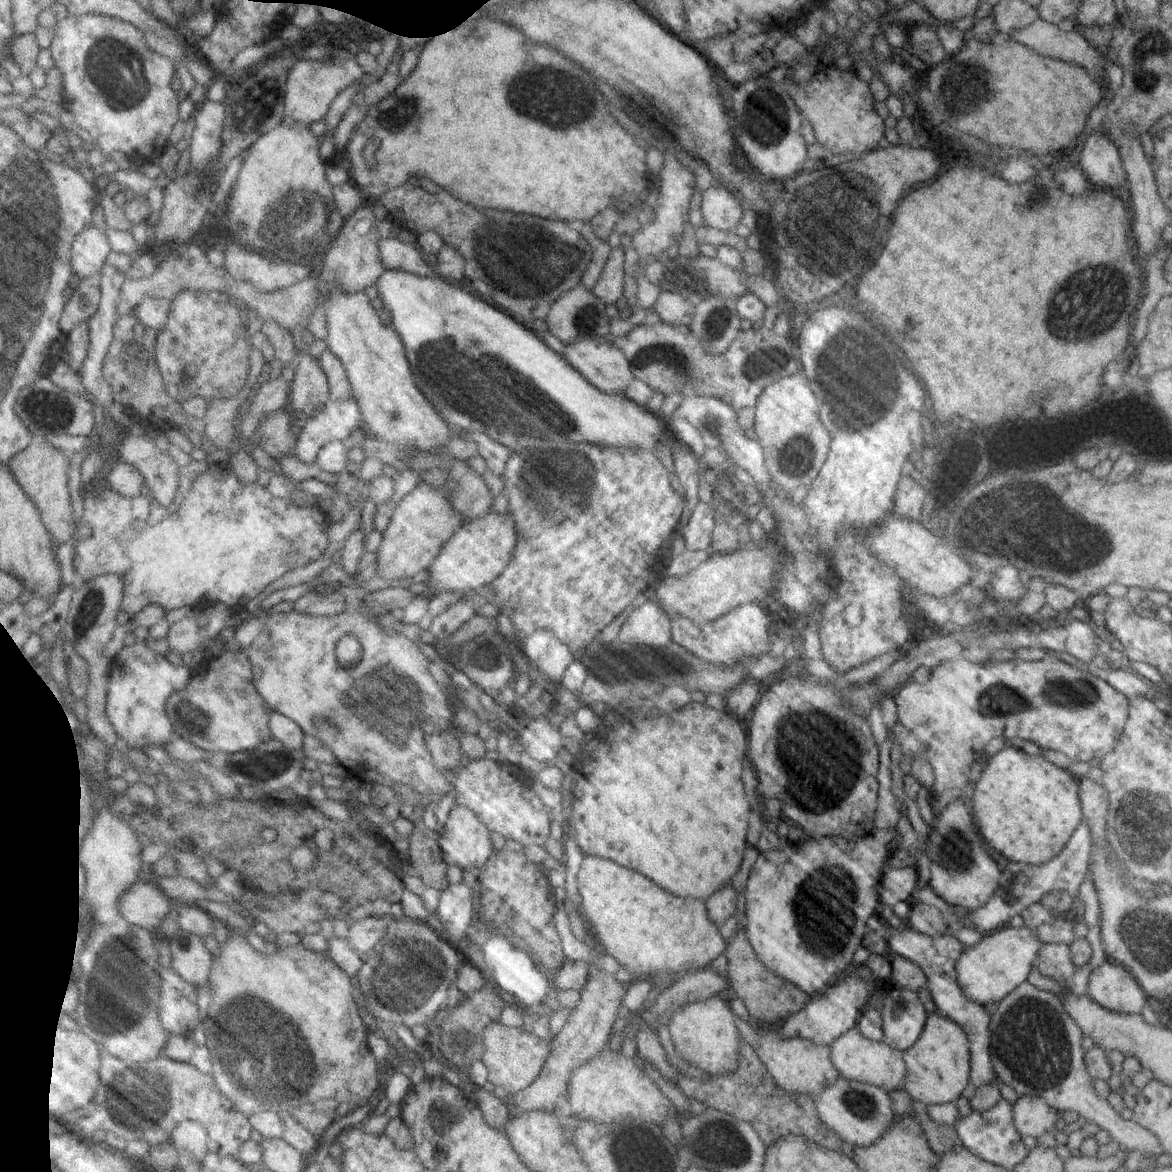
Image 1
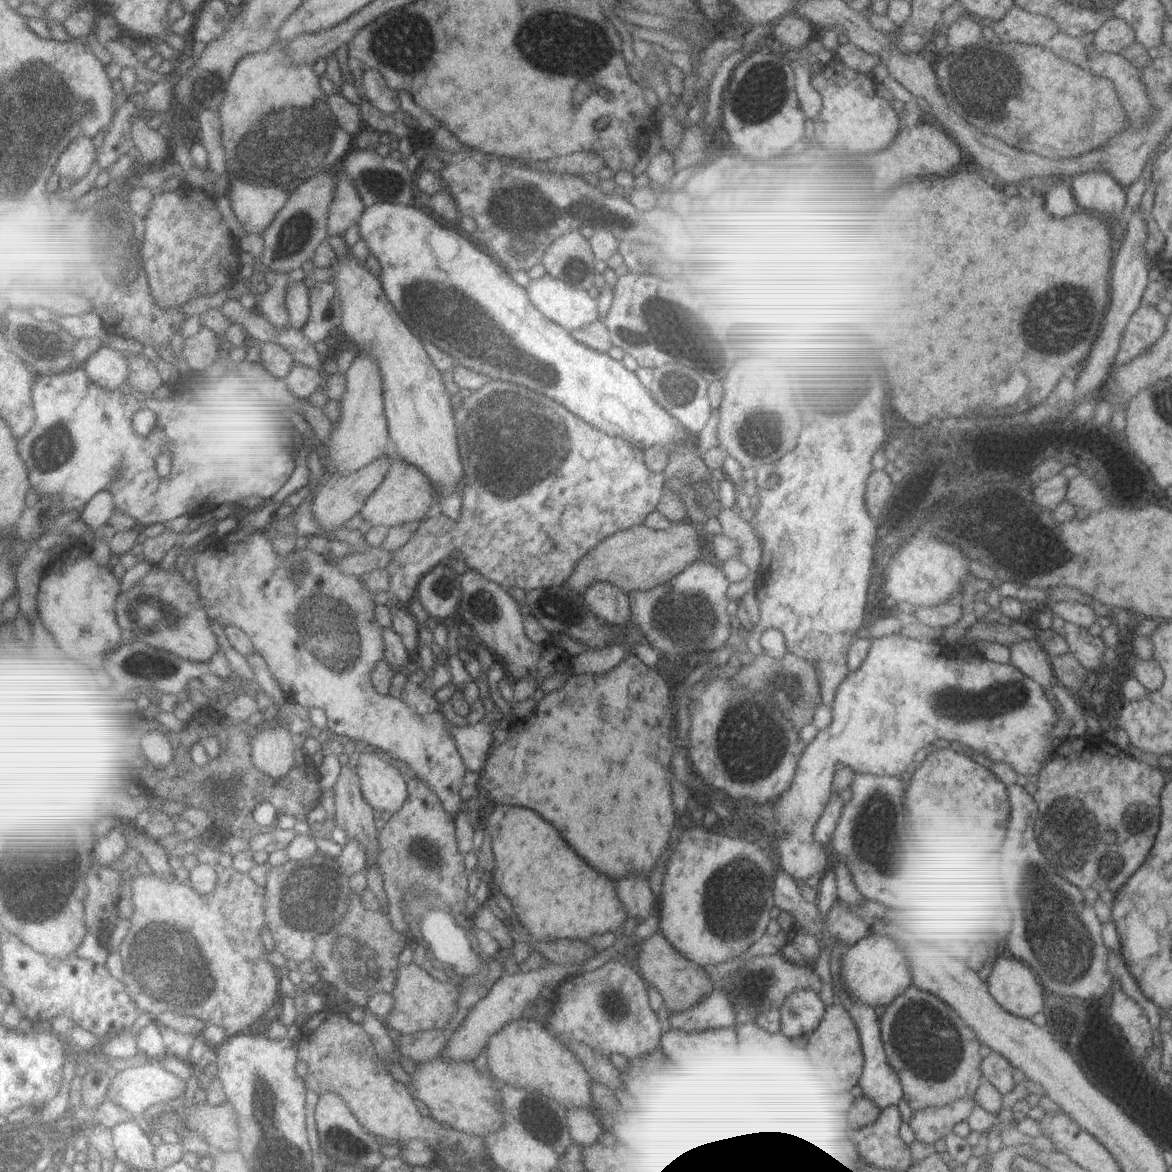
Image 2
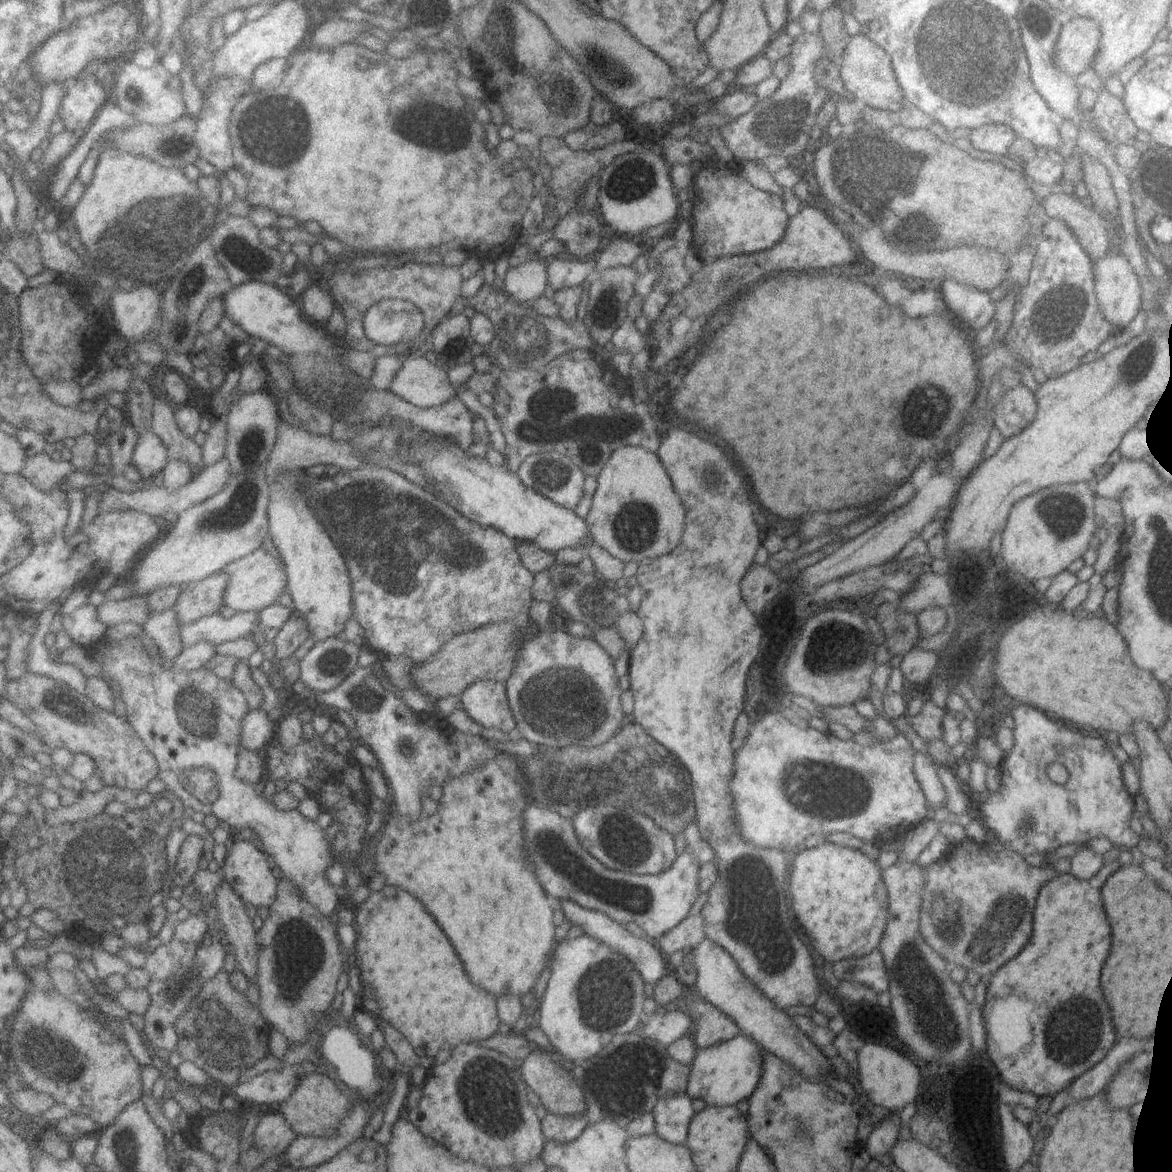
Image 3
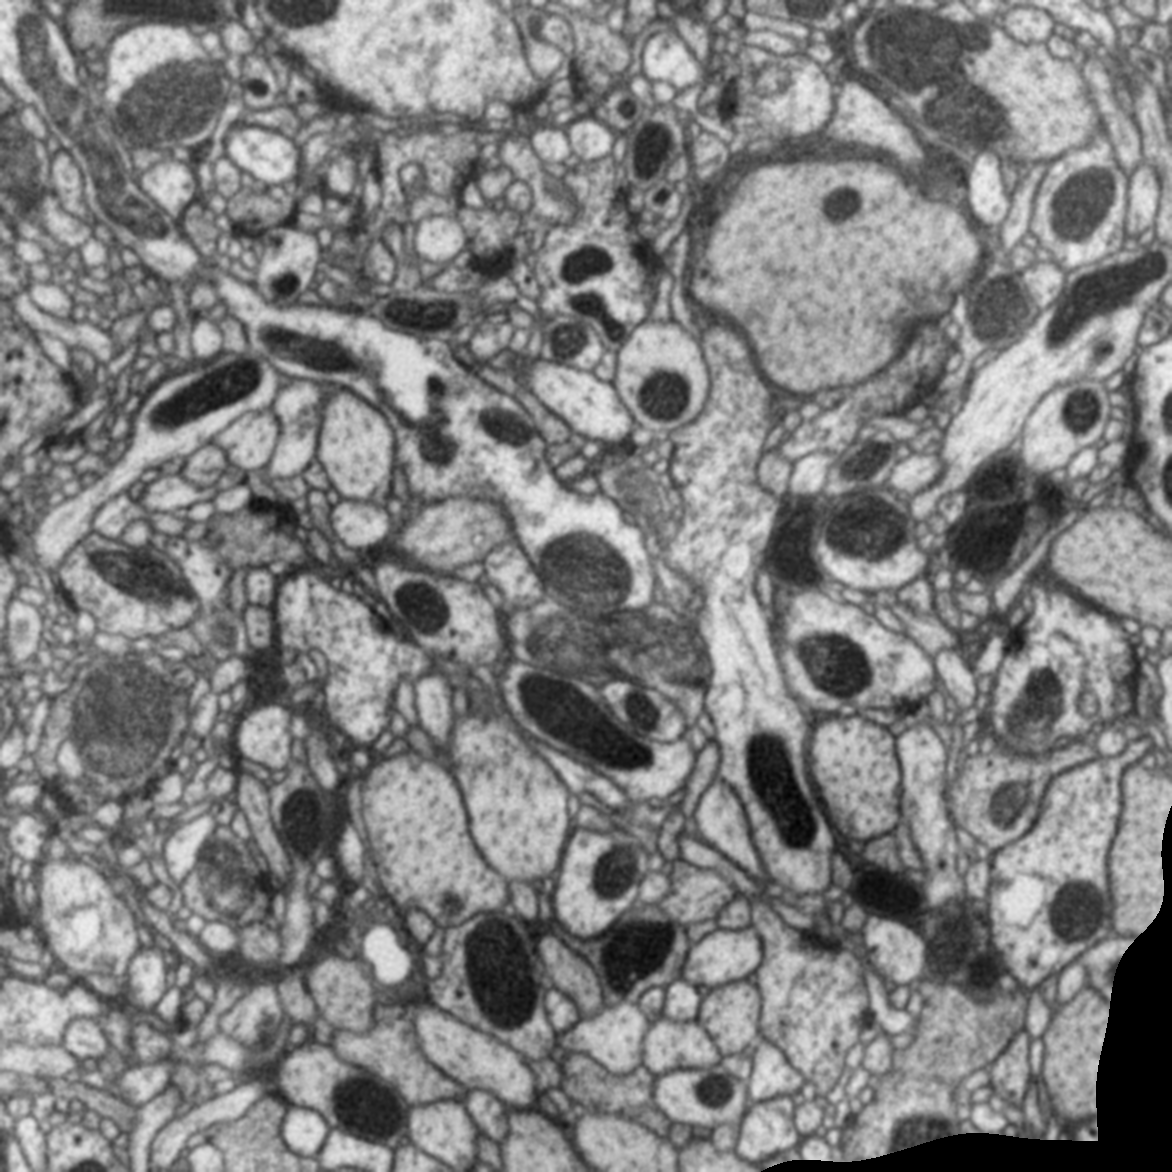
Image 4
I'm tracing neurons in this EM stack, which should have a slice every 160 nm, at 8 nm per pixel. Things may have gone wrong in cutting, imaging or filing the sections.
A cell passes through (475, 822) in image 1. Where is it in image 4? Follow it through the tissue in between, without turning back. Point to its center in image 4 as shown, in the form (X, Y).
(264, 736)

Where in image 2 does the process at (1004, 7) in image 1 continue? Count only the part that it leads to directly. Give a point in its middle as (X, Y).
(1018, 26)

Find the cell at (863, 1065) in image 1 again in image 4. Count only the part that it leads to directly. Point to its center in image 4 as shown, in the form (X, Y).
(669, 1046)

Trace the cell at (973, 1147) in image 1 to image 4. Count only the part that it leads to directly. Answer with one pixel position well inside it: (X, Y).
(768, 1128)

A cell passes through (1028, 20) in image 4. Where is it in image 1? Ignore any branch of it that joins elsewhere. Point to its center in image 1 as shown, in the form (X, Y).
(1099, 9)

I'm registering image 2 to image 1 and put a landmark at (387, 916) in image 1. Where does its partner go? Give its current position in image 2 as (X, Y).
(306, 837)

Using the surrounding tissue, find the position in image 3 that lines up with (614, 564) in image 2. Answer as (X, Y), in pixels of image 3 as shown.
(494, 650)

